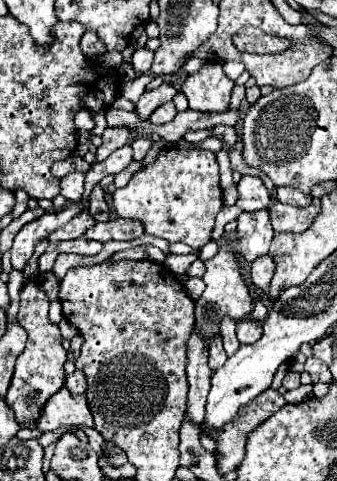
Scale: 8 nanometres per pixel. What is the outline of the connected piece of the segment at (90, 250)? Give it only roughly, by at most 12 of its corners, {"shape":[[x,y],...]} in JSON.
{"shape":[[85,236],[57,244],[61,254],[95,256],[103,248]]}

